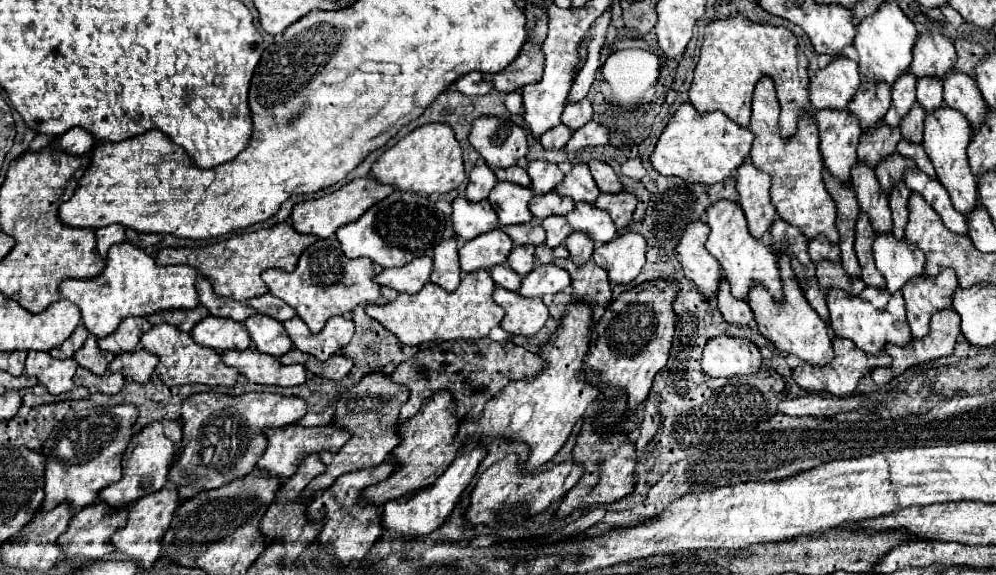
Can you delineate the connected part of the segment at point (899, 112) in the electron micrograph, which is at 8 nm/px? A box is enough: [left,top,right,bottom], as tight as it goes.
[883,73,917,127]

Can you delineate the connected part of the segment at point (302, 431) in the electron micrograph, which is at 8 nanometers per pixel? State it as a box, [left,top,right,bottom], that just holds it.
[257,425,351,479]

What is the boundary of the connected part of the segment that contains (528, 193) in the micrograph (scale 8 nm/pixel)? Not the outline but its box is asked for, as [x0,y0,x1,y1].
[489,183,535,225]

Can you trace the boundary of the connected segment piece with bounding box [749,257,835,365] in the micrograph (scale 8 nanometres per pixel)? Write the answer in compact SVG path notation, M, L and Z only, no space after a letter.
M781 257L779 259L779 271L783 275L783 293L785 293L785 303L777 305L773 301L773 297L767 293L765 287L757 285L755 289L751 289L751 297L749 297L749 305L755 313L755 321L757 321L757 329L759 333L771 341L781 353L787 355L797 355L801 361L811 363L811 365L829 365L833 361L833 343L829 337L829 329L825 325L825 321L811 309L811 305L807 303L807 299L803 297L795 275L789 267L789 259Z

